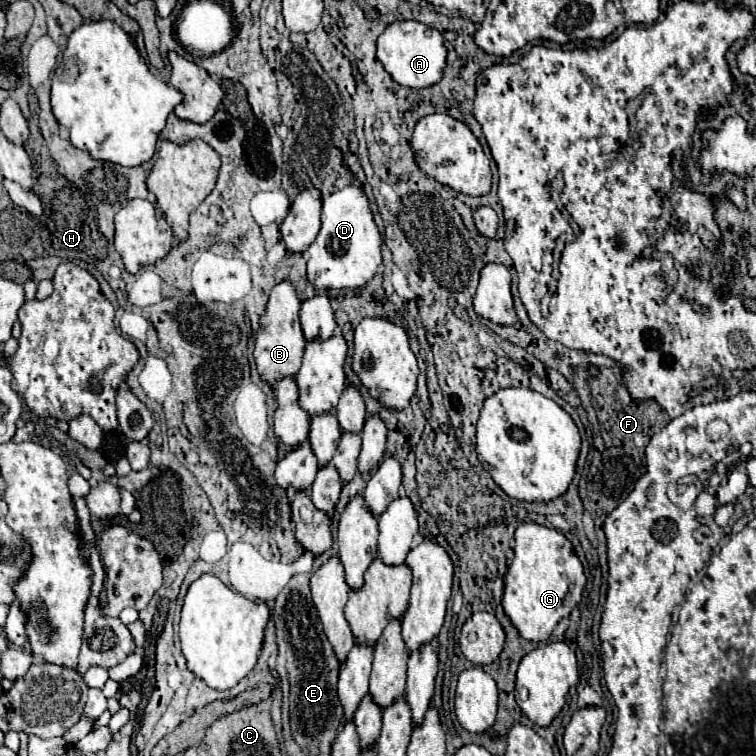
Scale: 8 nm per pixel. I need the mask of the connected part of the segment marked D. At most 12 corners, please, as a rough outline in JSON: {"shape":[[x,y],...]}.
{"shape":[[364,191],[322,201],[306,251],[316,291],[360,289],[382,263]]}

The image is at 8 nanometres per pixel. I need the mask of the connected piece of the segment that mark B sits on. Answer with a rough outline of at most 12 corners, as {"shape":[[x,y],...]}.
{"shape":[[296,289],[270,293],[254,361],[262,381],[296,377],[306,341]]}

